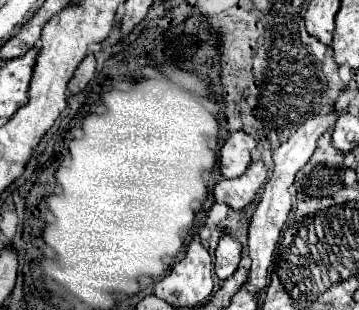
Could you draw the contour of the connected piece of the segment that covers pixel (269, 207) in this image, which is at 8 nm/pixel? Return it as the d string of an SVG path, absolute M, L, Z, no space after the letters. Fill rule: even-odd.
M329 108L329 112L321 112L317 116L311 116L309 120L305 120L289 138L287 142L283 142L275 152L273 152L273 162L275 162L275 168L273 168L273 174L271 178L267 180L267 184L263 186L263 194L261 194L261 200L251 216L251 222L249 222L249 258L251 258L251 270L249 270L249 280L245 284L245 288L249 288L251 292L259 292L267 286L269 282L269 268L271 268L271 262L273 262L273 254L275 254L275 248L277 248L277 240L281 236L281 228L289 216L289 210L291 210L291 194L289 194L289 188L295 180L295 174L307 164L307 160L313 156L315 152L315 146L317 146L317 140L319 136L331 128L337 120L337 110L335 108Z

